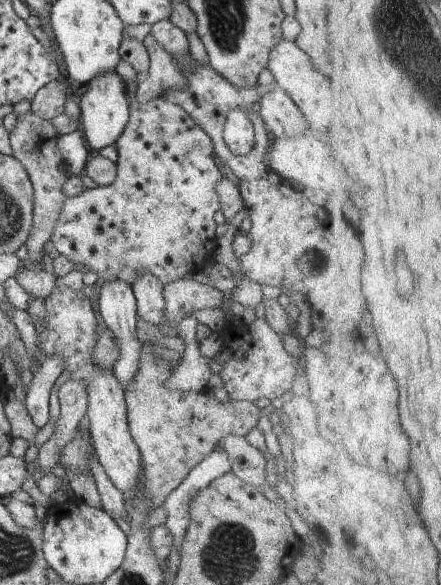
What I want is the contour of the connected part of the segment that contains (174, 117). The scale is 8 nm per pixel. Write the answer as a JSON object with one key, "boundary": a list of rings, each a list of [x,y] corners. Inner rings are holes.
{"boundary":[[[156,97],[150,102],[138,104],[138,101],[132,102],[129,105],[129,120],[116,141],[118,152],[117,159],[117,175],[112,184],[106,186],[98,186],[96,188],[86,189],[78,196],[69,197],[64,203],[62,214],[58,224],[54,227],[50,243],[54,244],[55,250],[66,256],[74,267],[87,271],[96,272],[97,276],[102,280],[124,280],[132,285],[132,282],[138,278],[138,274],[143,271],[154,274],[162,285],[182,278],[187,272],[199,270],[202,266],[214,257],[214,252],[217,248],[217,237],[215,234],[216,222],[214,222],[214,214],[220,208],[218,196],[216,196],[216,186],[220,182],[220,178],[224,177],[223,167],[215,156],[213,142],[200,127],[182,110],[181,106],[172,104],[169,100],[164,100],[164,97]]]}

